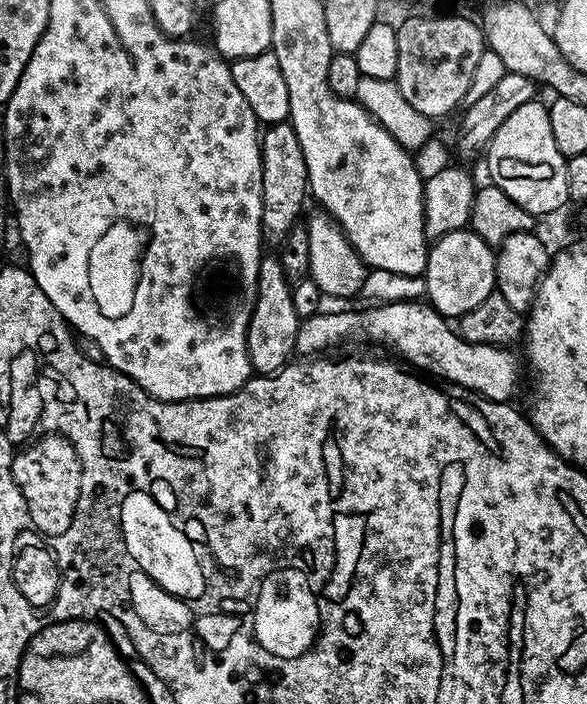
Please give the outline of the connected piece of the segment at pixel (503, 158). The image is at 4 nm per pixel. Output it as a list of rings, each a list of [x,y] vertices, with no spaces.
[[[533,98],[502,126],[494,134],[494,138],[488,141],[486,157],[488,156],[488,177],[493,184],[497,184],[501,190],[522,210],[537,218],[549,214],[558,206],[569,203],[568,191],[566,190],[566,157],[554,146],[554,133],[550,130],[550,114],[547,107],[539,99]]]

